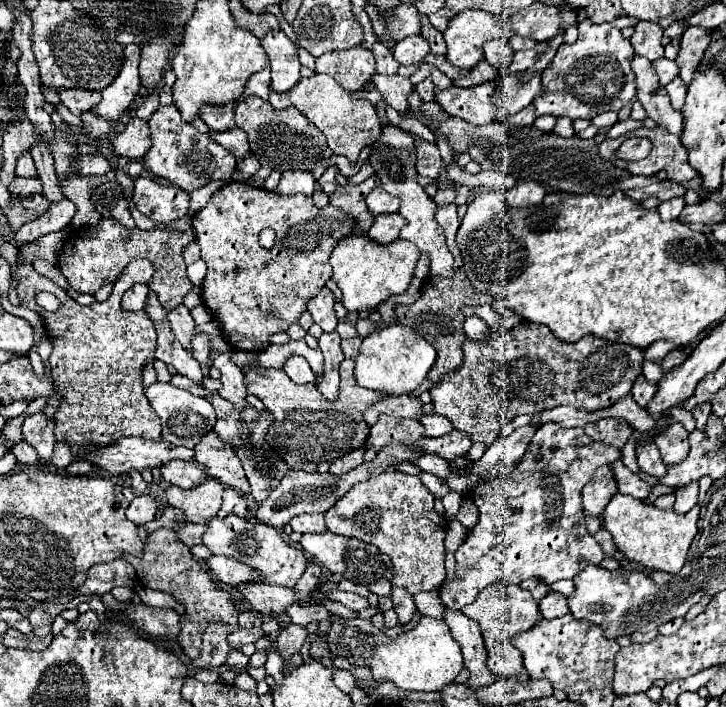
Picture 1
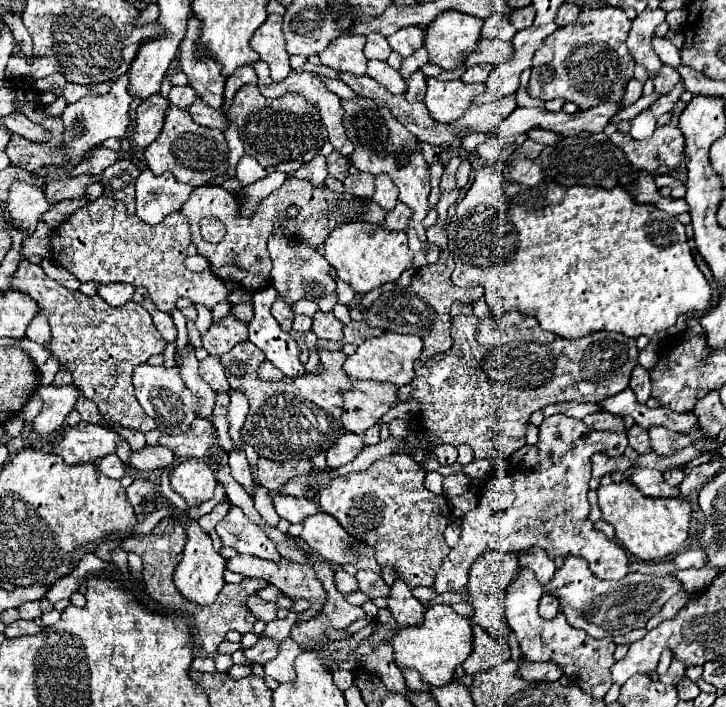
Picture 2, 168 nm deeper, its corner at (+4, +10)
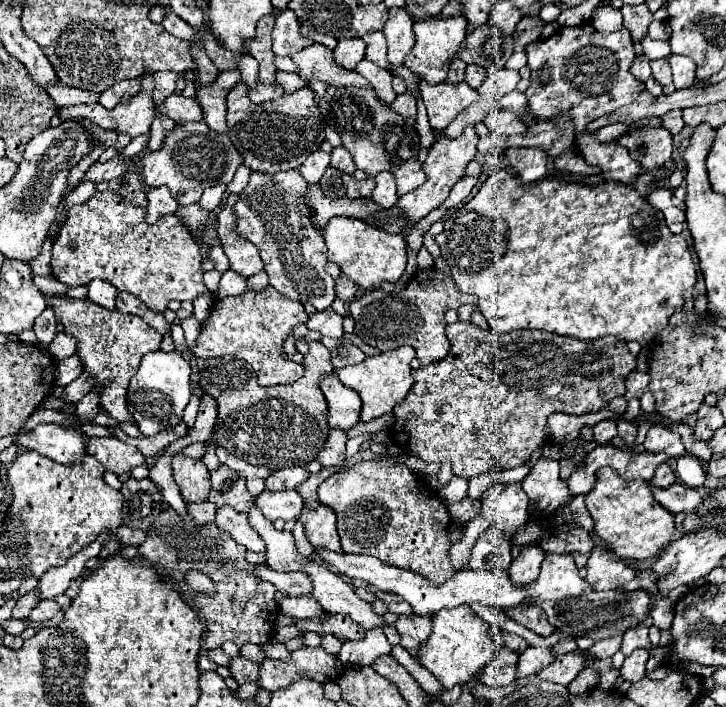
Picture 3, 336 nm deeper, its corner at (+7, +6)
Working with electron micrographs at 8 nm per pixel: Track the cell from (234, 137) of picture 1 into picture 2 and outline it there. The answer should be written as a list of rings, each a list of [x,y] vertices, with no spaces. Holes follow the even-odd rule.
[[[197,99],[197,101],[193,103],[193,107],[189,109],[189,113],[191,113],[193,121],[199,123],[199,125],[203,125],[203,127],[219,129],[221,133],[225,133],[227,127],[229,127],[229,119],[227,119],[221,111],[209,109],[209,105],[205,105],[201,99]]]

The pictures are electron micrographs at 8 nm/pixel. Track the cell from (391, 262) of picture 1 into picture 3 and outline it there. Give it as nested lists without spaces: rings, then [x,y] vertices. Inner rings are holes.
[[[332,217],[324,229],[328,261],[340,265],[342,275],[350,277],[362,289],[376,289],[384,281],[398,281],[406,269],[406,239],[376,229],[360,219]]]

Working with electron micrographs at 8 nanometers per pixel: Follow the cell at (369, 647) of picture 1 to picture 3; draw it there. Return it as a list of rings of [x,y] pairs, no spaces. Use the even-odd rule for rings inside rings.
[[[460,605],[454,609],[442,609],[432,617],[432,635],[420,649],[420,663],[430,669],[444,689],[452,689],[454,685],[478,679],[478,673],[500,649],[504,649],[504,631],[486,625],[468,605]]]

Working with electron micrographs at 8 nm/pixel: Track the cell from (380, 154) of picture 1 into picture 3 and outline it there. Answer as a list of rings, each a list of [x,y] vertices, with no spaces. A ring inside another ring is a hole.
[[[326,85],[326,93],[320,97],[320,111],[330,127],[340,133],[342,145],[352,153],[358,169],[376,175],[378,169],[392,171],[398,183],[398,195],[404,195],[426,179],[422,173],[422,165],[418,161],[418,143],[420,137],[414,127],[404,123],[404,117],[386,109],[372,87],[336,87]]]

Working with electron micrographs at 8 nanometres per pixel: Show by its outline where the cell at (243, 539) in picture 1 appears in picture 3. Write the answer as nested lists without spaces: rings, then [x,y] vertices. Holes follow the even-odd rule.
[[[226,505],[226,507],[218,509],[216,523],[218,523],[218,527],[226,529],[234,537],[234,541],[240,543],[240,545],[244,545],[248,551],[260,553],[260,551],[266,549],[264,541],[256,533],[256,529],[248,523],[248,515],[246,513],[240,513],[234,507]]]

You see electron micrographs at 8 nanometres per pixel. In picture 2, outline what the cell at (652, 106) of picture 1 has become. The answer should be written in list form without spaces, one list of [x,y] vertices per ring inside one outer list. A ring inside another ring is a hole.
[[[661,7],[659,9],[645,9],[641,13],[637,13],[637,17],[633,19],[633,27],[629,31],[629,37],[627,37],[627,49],[631,51],[633,59],[637,65],[643,65],[649,73],[649,79],[655,79],[659,69],[663,67],[663,63],[659,61],[659,57],[653,53],[649,41],[653,37],[653,31],[655,27],[665,19],[667,11],[663,11]]]

